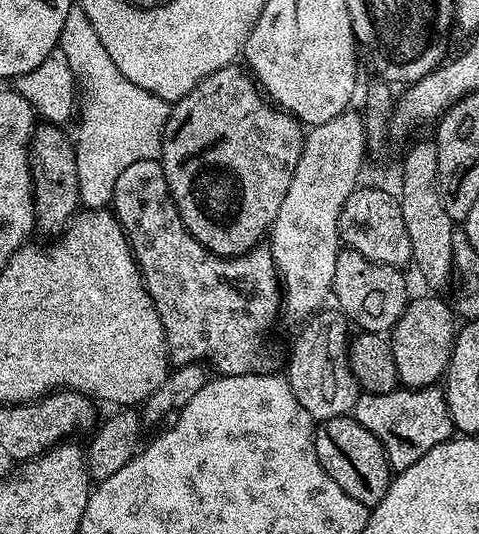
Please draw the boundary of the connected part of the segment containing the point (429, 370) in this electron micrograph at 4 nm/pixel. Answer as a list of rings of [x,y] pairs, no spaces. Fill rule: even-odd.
[[[414,297],[406,306],[403,316],[399,316],[391,331],[397,381],[402,387],[410,390],[433,388],[446,377],[453,355],[453,318],[455,319],[454,307],[437,298]]]

